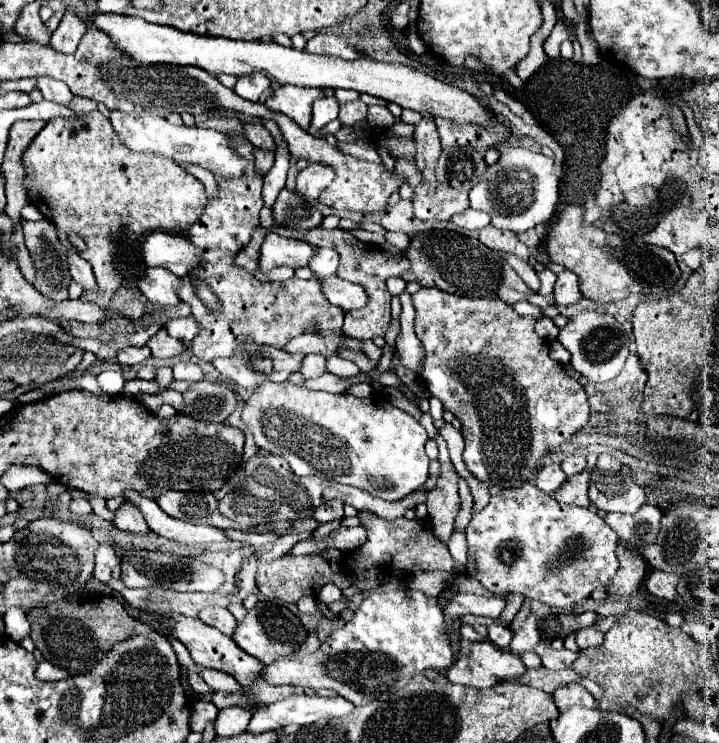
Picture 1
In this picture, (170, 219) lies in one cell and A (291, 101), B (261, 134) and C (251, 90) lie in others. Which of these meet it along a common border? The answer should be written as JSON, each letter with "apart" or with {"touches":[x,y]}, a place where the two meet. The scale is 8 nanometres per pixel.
{"A":"apart","B":"apart","C":"apart"}

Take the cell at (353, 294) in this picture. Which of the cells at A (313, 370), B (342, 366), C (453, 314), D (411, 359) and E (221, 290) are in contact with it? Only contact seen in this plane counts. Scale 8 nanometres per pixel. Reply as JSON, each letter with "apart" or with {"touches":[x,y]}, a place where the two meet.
{"A":"apart","B":"apart","C":"apart","D":"apart","E":{"touches":[326,297]}}

